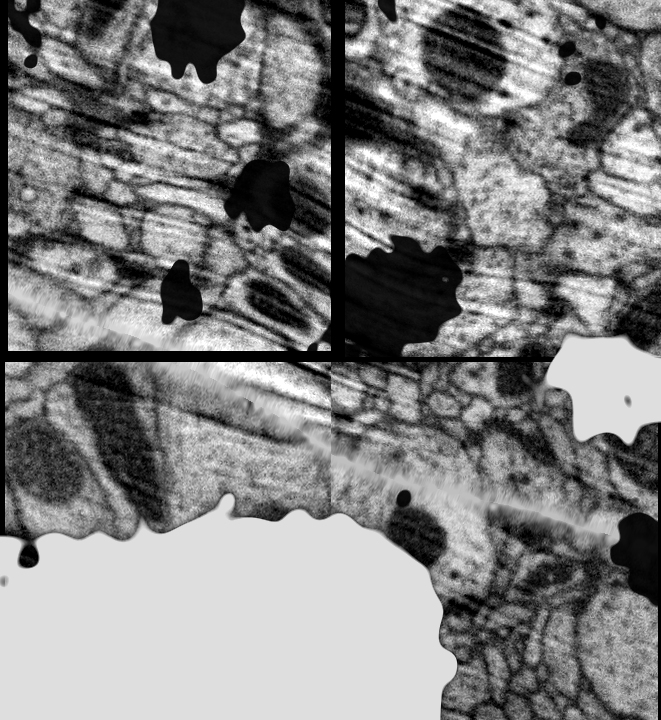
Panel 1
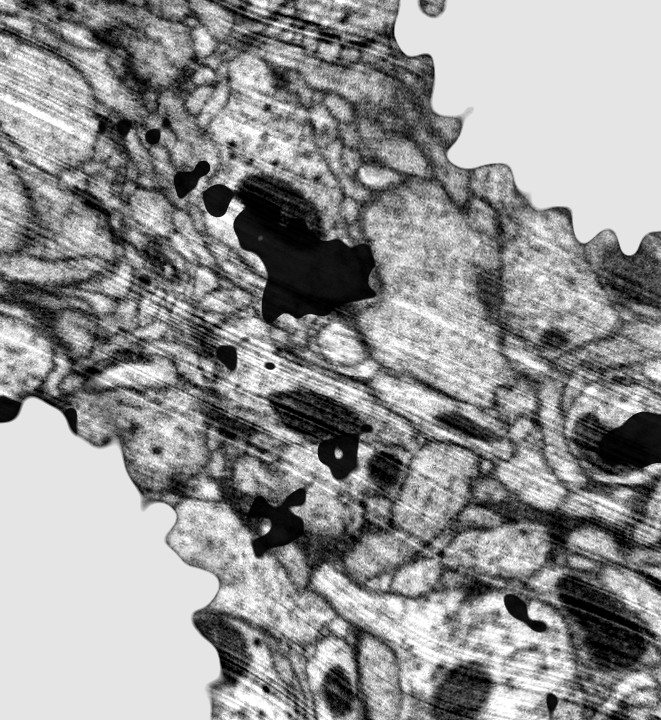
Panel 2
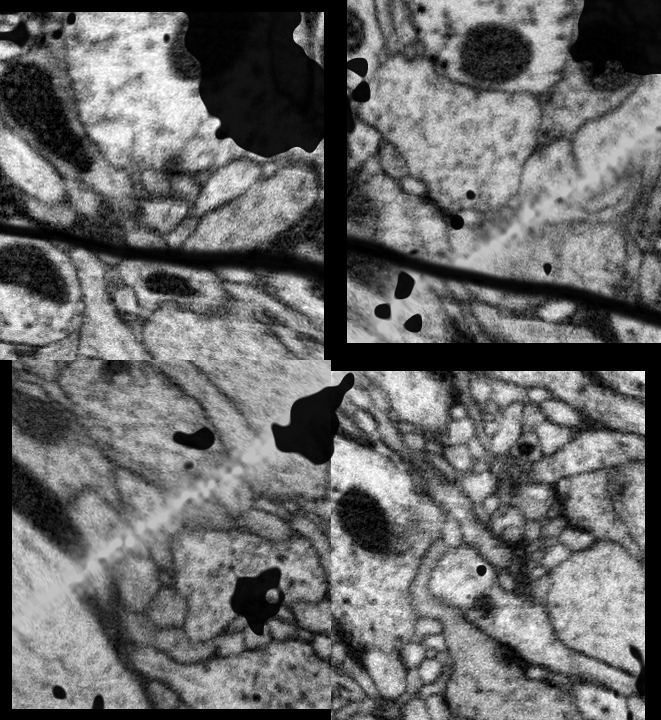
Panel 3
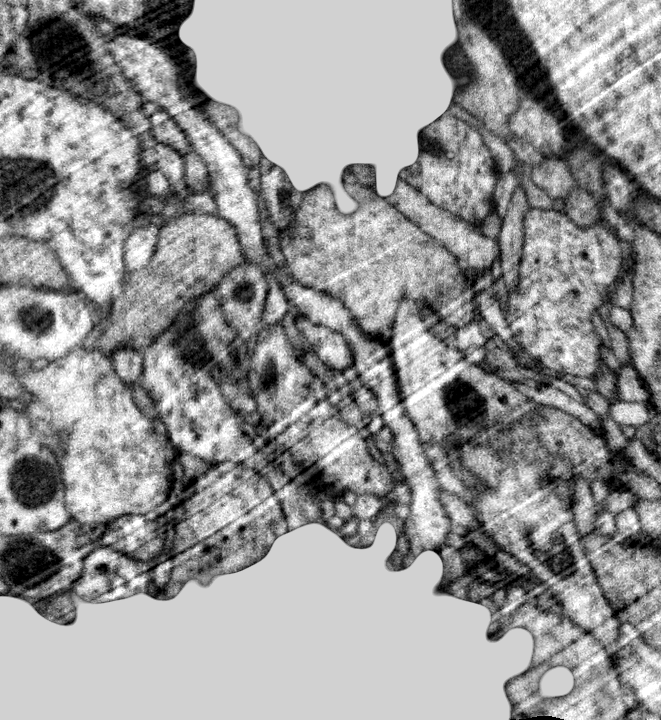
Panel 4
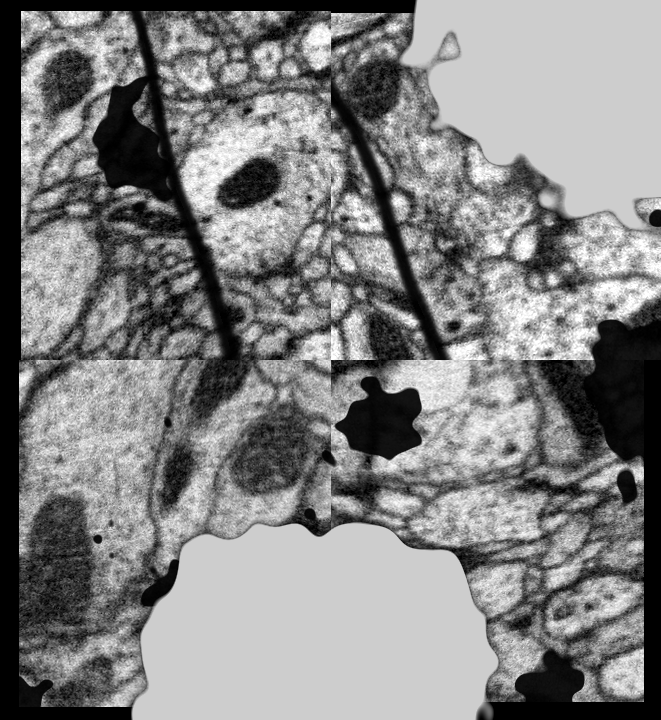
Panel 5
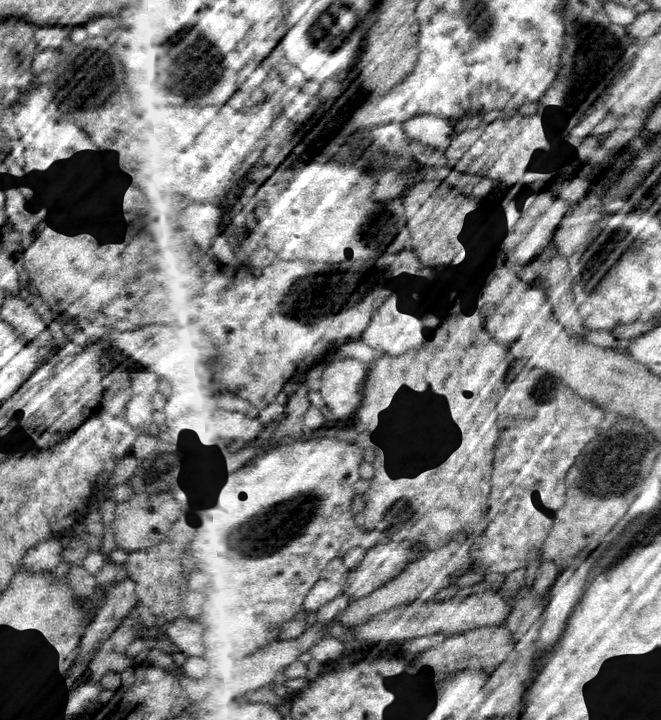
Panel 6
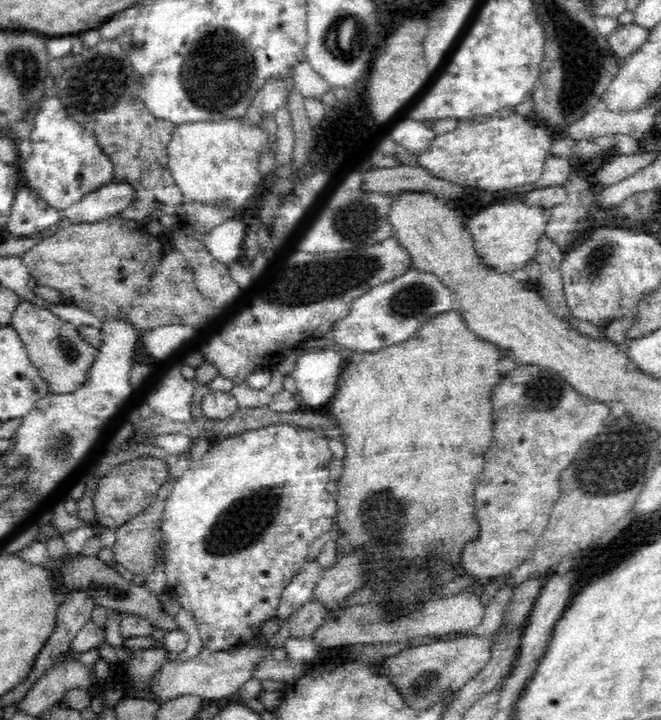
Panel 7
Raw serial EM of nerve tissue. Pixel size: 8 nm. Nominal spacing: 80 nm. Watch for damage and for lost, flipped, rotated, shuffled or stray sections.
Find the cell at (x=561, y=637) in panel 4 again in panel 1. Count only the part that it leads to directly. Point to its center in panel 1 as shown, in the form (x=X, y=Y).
(x=642, y=665)

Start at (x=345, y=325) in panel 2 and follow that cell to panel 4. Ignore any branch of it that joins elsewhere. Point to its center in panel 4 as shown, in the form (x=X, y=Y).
(x=331, y=346)

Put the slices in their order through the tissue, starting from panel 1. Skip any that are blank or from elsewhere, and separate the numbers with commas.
1, 5, 7, 6, 2, 3, 4

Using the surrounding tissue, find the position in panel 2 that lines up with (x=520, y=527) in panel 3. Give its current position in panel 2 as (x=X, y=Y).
(x=143, y=203)

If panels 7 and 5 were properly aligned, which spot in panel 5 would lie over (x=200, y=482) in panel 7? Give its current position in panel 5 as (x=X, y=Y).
(x=219, y=142)

